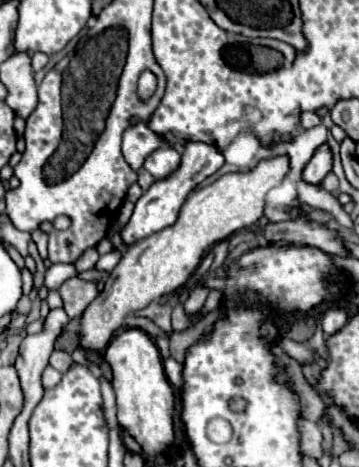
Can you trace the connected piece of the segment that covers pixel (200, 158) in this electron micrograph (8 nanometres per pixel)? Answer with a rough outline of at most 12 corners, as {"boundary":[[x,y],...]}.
{"boundary":[[186,142],[180,166],[136,202],[122,230],[134,244],[178,220],[186,196],[224,164]]}

